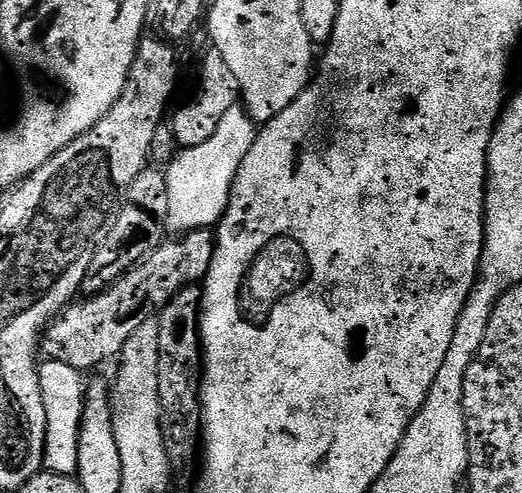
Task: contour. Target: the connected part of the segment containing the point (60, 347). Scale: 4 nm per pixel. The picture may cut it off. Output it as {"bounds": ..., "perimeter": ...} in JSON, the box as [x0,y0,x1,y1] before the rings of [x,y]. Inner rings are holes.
{"bounds":[41,229,216,372],"perimeter":[[[212,229],[192,230],[190,233],[176,237],[177,240],[166,239],[162,245],[154,247],[150,254],[146,255],[139,263],[100,291],[99,295],[87,300],[73,302],[58,318],[47,327],[42,339],[41,350],[50,361],[68,364],[80,372],[87,370],[111,359],[111,361],[122,353],[124,344],[128,342],[129,336],[141,326],[150,321],[160,310],[167,305],[177,292],[186,286],[200,283],[207,275],[215,254],[216,235]]]}

